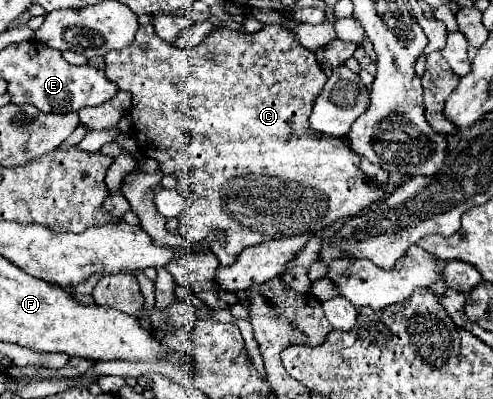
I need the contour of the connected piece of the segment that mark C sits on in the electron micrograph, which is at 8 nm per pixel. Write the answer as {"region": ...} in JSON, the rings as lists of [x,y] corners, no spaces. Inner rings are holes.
{"region":[[[145,25],[145,27],[139,27],[133,45],[105,55],[105,73],[107,73],[107,79],[119,87],[119,91],[129,91],[133,95],[133,101],[131,101],[133,133],[139,141],[139,147],[143,149],[143,153],[147,157],[159,161],[163,173],[177,175],[177,191],[187,201],[187,209],[179,217],[178,233],[187,239],[193,239],[193,241],[205,241],[205,239],[209,241],[211,233],[219,233],[219,237],[209,241],[209,245],[211,245],[211,251],[217,255],[219,265],[223,265],[223,267],[233,263],[237,259],[237,253],[241,253],[241,249],[245,249],[247,245],[257,245],[263,241],[293,237],[293,235],[301,235],[301,233],[317,233],[319,229],[329,227],[333,221],[337,221],[341,217],[357,215],[369,203],[381,199],[385,193],[385,189],[365,183],[361,169],[357,165],[353,165],[353,153],[347,149],[347,145],[343,145],[341,139],[325,137],[323,133],[317,133],[313,129],[301,129],[301,107],[299,107],[301,99],[299,97],[309,95],[311,87],[299,87],[299,85],[325,83],[327,75],[323,73],[321,65],[317,63],[315,53],[301,47],[295,41],[295,37],[289,31],[285,31],[281,25],[267,25],[259,33],[239,33],[239,31],[231,31],[231,29],[215,29],[197,47],[191,47],[191,49],[179,49],[171,43],[165,43],[161,37],[157,37],[157,33],[153,31],[153,25]],[[275,85],[293,85],[293,87],[271,89]]]}

